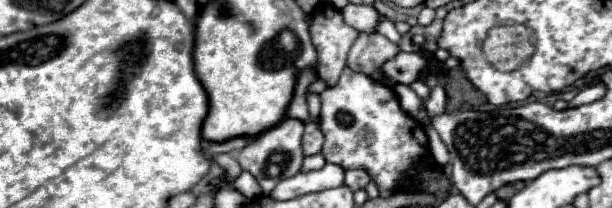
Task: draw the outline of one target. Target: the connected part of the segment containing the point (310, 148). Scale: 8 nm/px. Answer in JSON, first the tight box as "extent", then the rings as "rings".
{"extent":[303,122,323,156],"rings":[[[307,122],[305,126],[305,136],[303,136],[303,152],[305,156],[315,156],[321,152],[323,146],[323,132],[317,124]]]}

